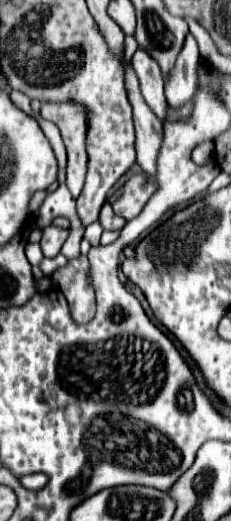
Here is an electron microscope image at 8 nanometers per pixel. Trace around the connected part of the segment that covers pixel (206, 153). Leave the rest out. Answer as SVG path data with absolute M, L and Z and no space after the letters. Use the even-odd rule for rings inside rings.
M202 142L192 151L191 158L198 165L206 164L214 159L214 144L212 142Z

